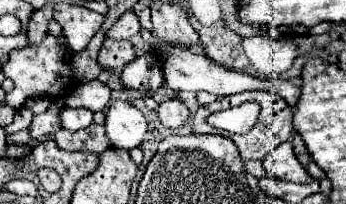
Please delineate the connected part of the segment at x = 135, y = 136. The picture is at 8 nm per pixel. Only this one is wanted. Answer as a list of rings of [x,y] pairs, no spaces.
[[[113,101],[105,111],[105,133],[113,147],[129,151],[143,143],[147,121],[135,105],[127,101]]]

